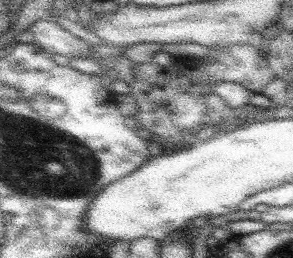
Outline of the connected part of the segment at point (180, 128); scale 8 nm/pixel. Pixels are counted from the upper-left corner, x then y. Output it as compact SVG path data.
M253 44L213 45L209 49L210 55L206 57L176 57L175 62L167 67L152 61L133 65L135 80L130 85L130 94L137 102L139 124L163 138L167 144L181 146L183 134L201 129L208 114L205 97L214 92L220 83L237 82L261 94L275 78L268 60L262 58Z

